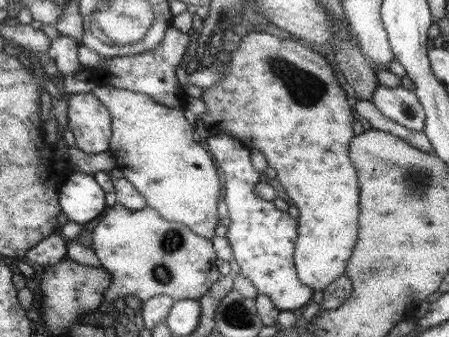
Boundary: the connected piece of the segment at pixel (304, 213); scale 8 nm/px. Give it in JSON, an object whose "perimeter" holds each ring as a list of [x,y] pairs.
{"perimeter":[[[245,32],[240,39],[240,46],[230,53],[230,61],[226,64],[222,63],[222,75],[220,81],[214,83],[212,87],[201,89],[200,100],[204,103],[206,111],[200,115],[201,121],[206,127],[206,131],[224,131],[224,134],[236,136],[236,140],[240,140],[240,145],[246,148],[258,149],[264,156],[266,165],[274,168],[276,172],[275,178],[278,180],[286,195],[292,200],[292,203],[298,209],[298,218],[296,218],[296,241],[294,245],[293,264],[298,279],[302,285],[306,285],[313,291],[323,290],[328,283],[334,281],[340,275],[343,275],[346,263],[352,248],[356,243],[358,231],[358,181],[355,167],[352,165],[348,157],[348,143],[354,137],[352,132],[352,122],[357,119],[357,116],[352,113],[352,103],[346,99],[345,91],[340,87],[335,73],[331,65],[320,55],[320,53],[313,51],[299,45],[293,37],[289,39],[280,40],[274,35],[264,32]]]}

